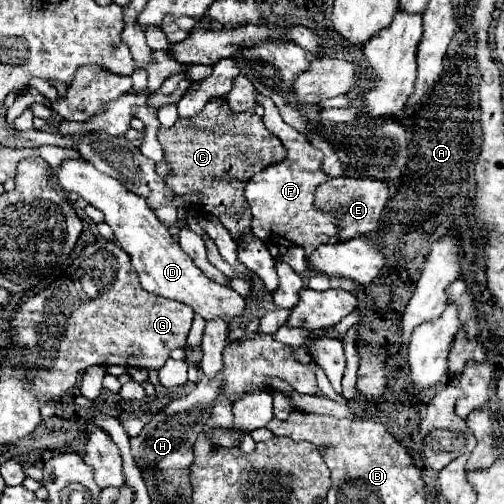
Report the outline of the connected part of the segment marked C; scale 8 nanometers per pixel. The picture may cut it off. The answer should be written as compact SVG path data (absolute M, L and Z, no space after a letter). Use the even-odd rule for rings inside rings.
M211 98L197 118L179 118L171 128L159 128L157 140L173 168L167 186L179 196L201 192L201 210L217 216L233 238L251 230L251 210L245 198L249 176L273 162L281 162L287 154L281 140L263 126L259 116L251 110L233 114L225 98Z

